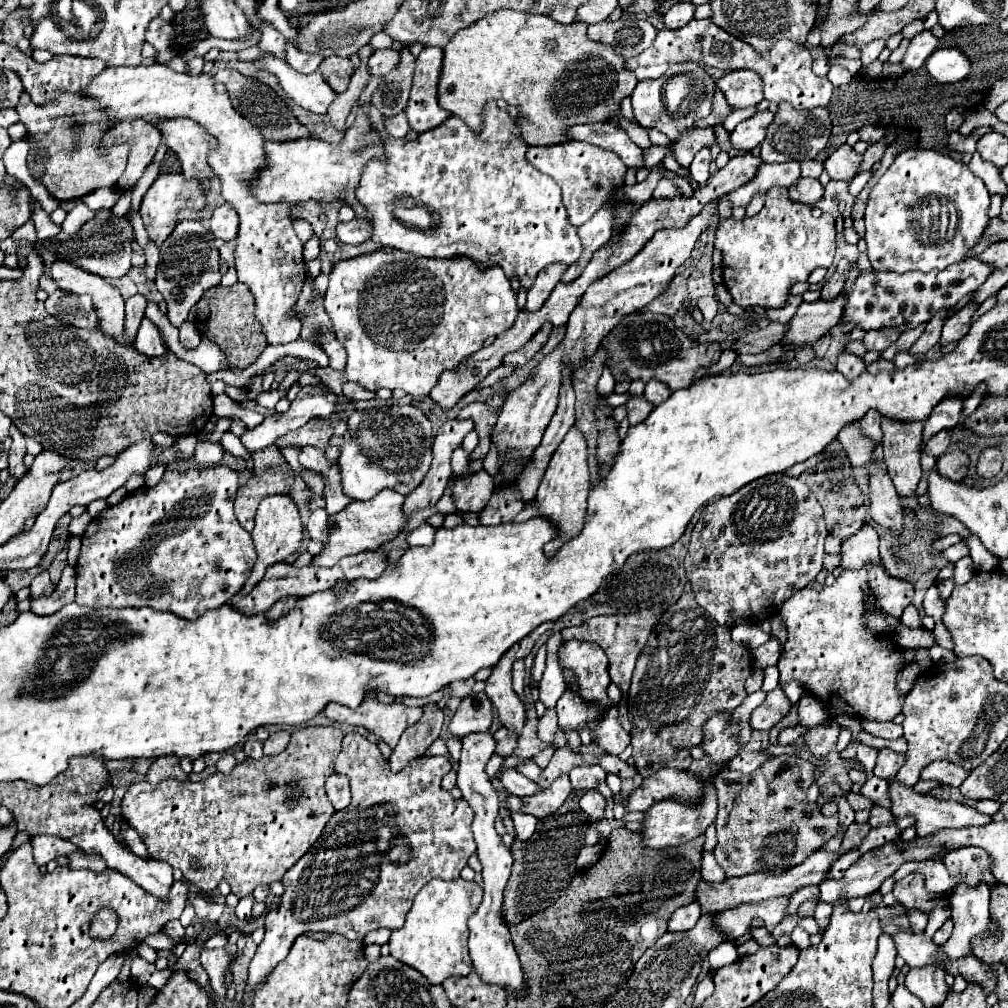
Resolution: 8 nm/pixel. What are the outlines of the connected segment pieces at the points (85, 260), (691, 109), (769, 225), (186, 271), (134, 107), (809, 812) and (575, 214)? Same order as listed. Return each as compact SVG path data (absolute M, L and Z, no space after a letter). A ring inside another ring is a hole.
M100 208L92 220L88 220L76 234L66 234L60 230L56 236L38 240L34 244L34 252L42 256L44 272L50 272L50 264L54 260L66 260L78 268L84 268L86 272L98 274L102 278L122 278L132 266L132 242L134 242L134 230L128 224L126 216L116 216L112 214L110 208ZM54 246L50 252L48 248Z
M672 64L672 68L664 76L656 80L642 80L636 84L631 95L633 113L644 128L652 126L666 134L670 142L674 142L680 132L684 132L686 128L694 128L696 118L704 118L710 114L714 90L716 82L702 64Z
M770 188L766 192L764 208L752 216L742 220L720 220L716 230L714 248L722 252L722 278L732 294L734 302L742 308L748 306L764 306L764 308L780 308L786 304L790 294L790 286L794 282L808 280L810 272L818 266L830 268L836 250L836 230L834 230L834 216L822 214L820 218L812 216L812 208L806 204L798 204L786 196L786 188Z
M182 220L176 224L174 232L160 246L160 264L156 270L156 288L164 296L168 304L168 320L174 326L180 326L190 308L202 298L202 294L220 284L218 272L218 250L214 246L214 238L210 232L202 230L202 222L198 220Z
M150 64L150 66L120 66L120 68L106 68L102 76L96 76L94 82L88 86L88 96L96 98L106 110L110 118L116 120L128 120L128 118L142 118L146 122L156 122L162 118L176 118L176 116L186 116L196 120L206 128L206 132L216 140L214 150L208 156L208 164L214 170L214 174L220 176L222 180L222 196L228 204L234 206L238 212L238 236L236 236L236 250L234 250L234 260L236 260L236 272L238 272L238 282L246 284L254 296L256 304L256 320L262 324L262 334L266 336L270 346L278 344L288 344L300 336L302 324L296 318L290 318L290 308L296 304L302 282L306 278L306 266L302 260L302 242L298 240L294 228L292 228L292 216L288 216L288 204L260 204L256 198L246 190L246 182L264 166L264 140L258 134L258 130L242 118L230 104L228 94L218 94L214 90L214 80L210 74L198 74L198 76L188 76L188 74L178 74L170 70L168 66L162 64Z
M796 754L772 756L752 774L722 770L714 776L720 804L716 816L718 844L714 848L714 856L716 862L724 868L726 878L748 876L756 872L786 872L786 868L802 864L802 860L806 860L810 852L822 848L836 834L838 818L822 816L820 810L816 806L810 806L806 800L806 790L810 788L812 782L814 782L814 766Z
M586 142L530 146L526 152L526 160L542 174L556 180L556 184L562 190L562 202L566 206L568 220L574 228L580 228L584 222L588 222L596 214L596 210L608 202L614 190L624 184L624 174L626 174L626 166L618 156L614 156L614 152L606 152Z

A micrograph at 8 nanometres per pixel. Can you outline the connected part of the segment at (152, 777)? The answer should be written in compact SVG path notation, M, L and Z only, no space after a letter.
M160 756L154 760L146 772L146 782L156 784L164 778L176 778L176 780L188 780L184 770L180 768L180 760L176 756Z

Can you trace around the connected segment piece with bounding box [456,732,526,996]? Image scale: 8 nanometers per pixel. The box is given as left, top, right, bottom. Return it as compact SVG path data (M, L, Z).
M478 732L462 738L462 756L458 762L458 788L462 792L462 798L470 804L474 810L474 822L470 826L474 840L476 840L476 854L482 864L482 878L484 878L484 898L474 916L468 920L470 928L470 938L468 938L468 948L470 948L470 958L474 962L474 970L480 974L482 980L500 984L502 988L514 990L518 996L524 996L524 974L520 968L520 960L516 956L508 924L502 916L502 902L504 902L504 886L510 878L510 866L512 866L512 854L510 850L502 844L502 838L494 830L494 820L498 816L498 794L492 788L492 782L486 774L486 764L490 756L494 754L494 738L490 732Z

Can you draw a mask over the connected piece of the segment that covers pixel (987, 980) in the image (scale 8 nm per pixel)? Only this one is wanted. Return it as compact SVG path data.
M970 956L970 958L960 958L960 960L946 960L944 962L944 968L950 972L950 974L962 974L966 980L972 980L980 986L984 986L986 994L992 994L994 990L994 976L990 976L982 966L980 966L980 960L976 956Z

